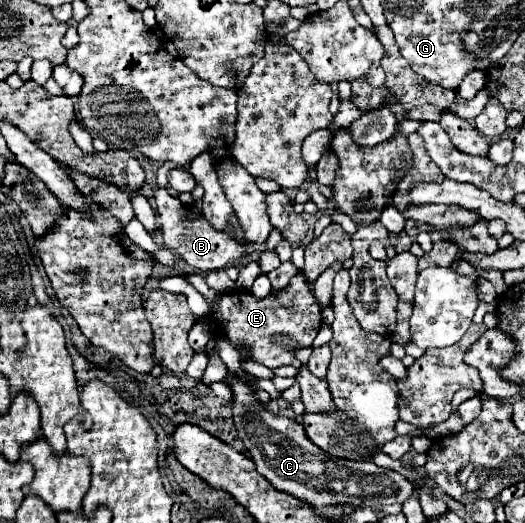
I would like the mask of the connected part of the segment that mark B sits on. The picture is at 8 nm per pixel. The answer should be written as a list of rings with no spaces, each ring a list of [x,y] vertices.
[[[155,188],[153,202],[157,206],[157,218],[161,224],[159,228],[161,228],[165,246],[175,250],[191,268],[201,270],[201,272],[219,270],[219,268],[225,268],[227,264],[231,264],[243,256],[245,244],[239,242],[235,238],[235,234],[213,228],[201,212],[197,212],[193,206],[183,206],[179,202],[179,198],[171,196],[165,188]]]

